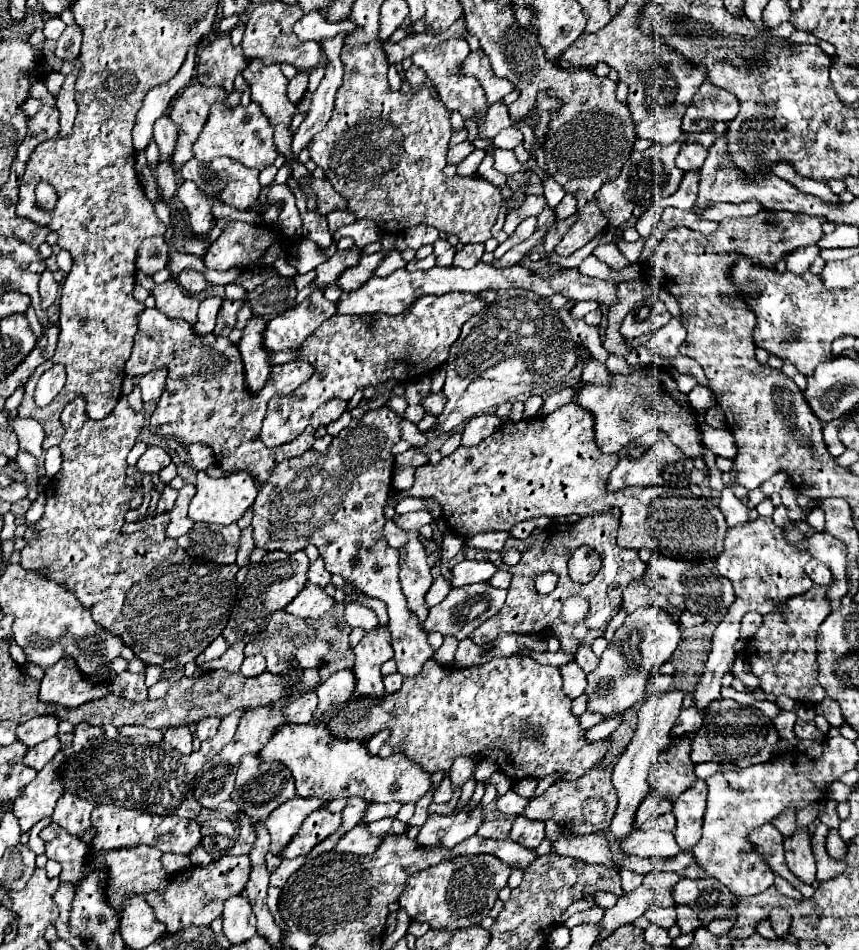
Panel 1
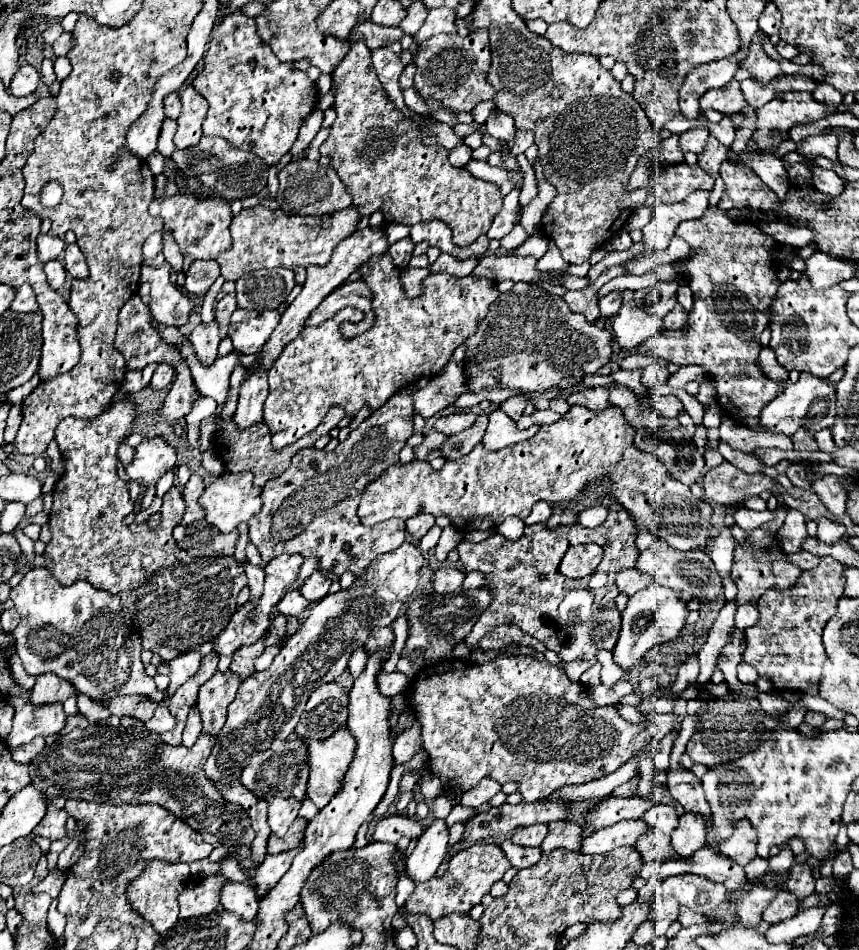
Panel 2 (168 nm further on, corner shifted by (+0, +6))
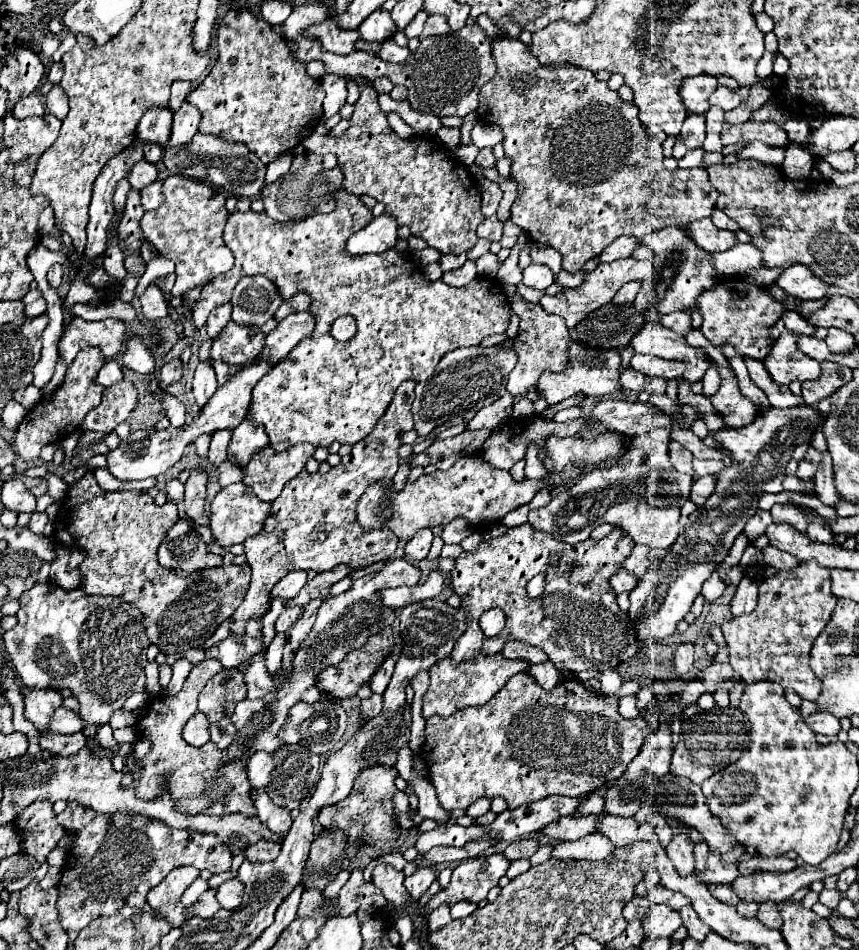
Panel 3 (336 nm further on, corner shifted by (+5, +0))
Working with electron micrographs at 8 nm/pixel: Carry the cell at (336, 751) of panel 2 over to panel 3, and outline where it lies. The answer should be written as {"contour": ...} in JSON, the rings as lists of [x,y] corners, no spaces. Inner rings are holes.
{"contour":[[[372,764],[364,770],[358,772],[356,780],[354,780],[354,786],[352,786],[352,792],[340,800],[338,804],[334,806],[324,806],[320,812],[318,812],[318,822],[322,826],[332,826],[332,828],[340,828],[344,830],[346,834],[350,832],[350,828],[354,826],[354,822],[364,816],[364,842],[366,844],[374,844],[378,846],[380,850],[384,852],[392,852],[396,848],[396,840],[398,840],[398,832],[390,818],[394,814],[394,804],[392,804],[392,796],[394,796],[394,778],[398,776],[396,768],[390,768],[390,766],[378,766],[378,764]]]}

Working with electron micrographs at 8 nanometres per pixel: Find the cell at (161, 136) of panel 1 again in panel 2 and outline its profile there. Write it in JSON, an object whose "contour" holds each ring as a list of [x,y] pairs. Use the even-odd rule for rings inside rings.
{"contour":[[[171,92],[169,96],[165,96],[163,104],[165,104],[165,116],[177,120],[179,114],[181,114],[181,100],[179,100],[179,92]]]}

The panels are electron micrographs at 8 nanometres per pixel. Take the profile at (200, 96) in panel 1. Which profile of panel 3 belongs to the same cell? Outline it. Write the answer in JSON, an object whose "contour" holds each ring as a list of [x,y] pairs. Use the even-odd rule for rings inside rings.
{"contour":[[[184,100],[182,108],[178,112],[174,112],[172,136],[170,136],[170,144],[168,146],[186,146],[188,142],[192,142],[194,134],[198,132],[200,118],[202,118],[200,110]]]}

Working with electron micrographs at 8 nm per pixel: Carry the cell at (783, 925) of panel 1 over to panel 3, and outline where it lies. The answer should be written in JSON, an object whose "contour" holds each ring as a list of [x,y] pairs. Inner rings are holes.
{"contour":[[[764,902],[764,906],[760,906],[756,918],[768,928],[776,928],[776,930],[782,928],[782,916],[780,916],[778,904],[774,904],[774,902]]]}

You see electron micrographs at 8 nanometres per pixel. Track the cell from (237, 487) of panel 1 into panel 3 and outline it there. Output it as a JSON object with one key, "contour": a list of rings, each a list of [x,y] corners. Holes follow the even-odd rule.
{"contour":[[[242,482],[222,488],[210,504],[210,530],[212,530],[214,540],[224,548],[244,542],[246,538],[260,532],[264,518],[268,516],[268,510],[270,510],[270,504],[262,502],[256,494],[252,494],[252,488]]]}

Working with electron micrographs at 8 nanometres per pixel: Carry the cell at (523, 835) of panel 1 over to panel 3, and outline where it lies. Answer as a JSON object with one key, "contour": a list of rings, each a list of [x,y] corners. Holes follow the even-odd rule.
{"contour":[[[528,836],[528,838],[520,838],[520,840],[516,840],[516,842],[512,842],[512,844],[508,844],[506,846],[506,850],[504,850],[504,856],[508,858],[508,860],[518,860],[518,858],[530,858],[536,850],[538,850],[538,840],[536,838],[532,838],[532,836]]]}

